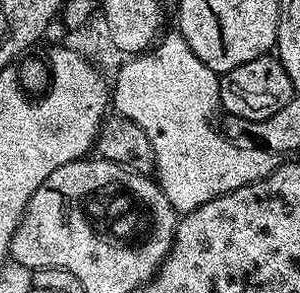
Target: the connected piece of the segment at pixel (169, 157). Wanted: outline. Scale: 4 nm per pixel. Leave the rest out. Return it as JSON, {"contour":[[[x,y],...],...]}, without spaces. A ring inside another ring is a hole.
{"contour":[[[179,34],[168,36],[164,41],[161,39],[151,50],[145,51],[143,54],[133,55],[131,58],[125,59],[125,64],[121,66],[120,73],[116,76],[116,88],[111,89],[110,100],[113,105],[120,104],[119,111],[128,119],[132,120],[146,134],[146,138],[150,138],[150,146],[154,150],[154,162],[156,163],[155,179],[158,181],[160,189],[163,190],[164,196],[170,202],[170,206],[178,214],[193,212],[198,206],[202,206],[206,202],[210,202],[214,198],[218,198],[222,194],[230,194],[230,190],[238,190],[238,186],[246,186],[250,182],[258,182],[262,178],[269,176],[273,170],[281,163],[281,157],[277,153],[263,146],[254,146],[256,148],[243,148],[243,143],[235,140],[229,140],[219,127],[216,128],[211,124],[211,120],[215,118],[216,112],[221,111],[220,107],[220,76],[214,70],[210,70],[210,66],[206,66],[194,54],[194,50],[190,50],[190,46],[186,42],[186,38]]]}

